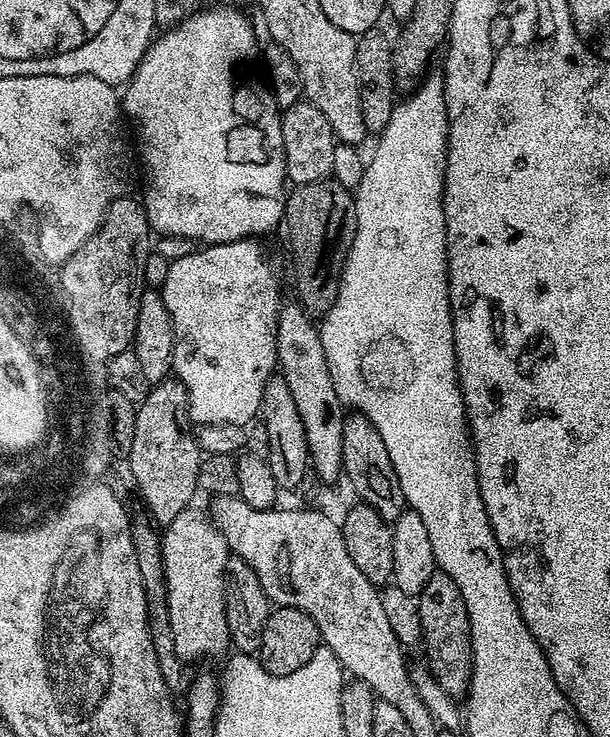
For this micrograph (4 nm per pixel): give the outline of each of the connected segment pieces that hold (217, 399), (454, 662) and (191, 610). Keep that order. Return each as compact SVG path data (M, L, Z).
M249 238L247 240L235 240L225 244L210 244L197 247L196 251L186 254L182 258L171 261L166 270L166 282L159 289L159 294L166 302L166 310L170 310L172 319L172 333L176 341L172 351L172 372L175 379L184 384L188 395L188 414L197 425L201 424L239 424L248 426L260 415L260 403L262 394L266 390L266 382L277 371L276 362L276 327L282 307L280 300L280 280L276 277L276 268L268 261L264 248L259 239Z
M439 570L426 582L416 601L420 619L422 649L428 655L427 667L446 691L455 698L467 693L472 682L472 627L462 602L462 590L454 586L454 578Z
M189 506L163 529L160 548L174 650L184 662L204 660L207 656L223 657L230 648L224 601L230 555L228 539L221 534L207 511L199 512L195 506Z

